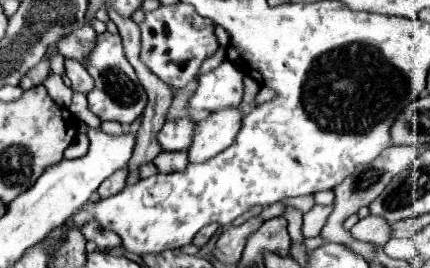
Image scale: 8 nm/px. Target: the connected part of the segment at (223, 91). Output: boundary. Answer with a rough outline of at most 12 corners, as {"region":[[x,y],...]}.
{"region":[[226,60],[198,78],[190,110],[238,108],[244,74]]}

